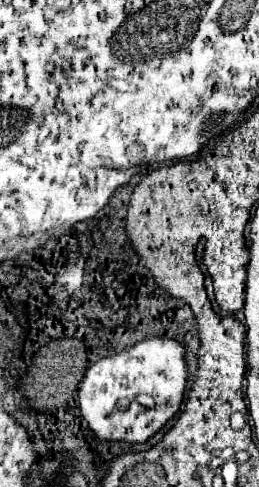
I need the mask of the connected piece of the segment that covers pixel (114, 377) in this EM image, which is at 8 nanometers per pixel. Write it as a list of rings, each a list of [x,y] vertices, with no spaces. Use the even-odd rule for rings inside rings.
[[[154,336],[134,344],[130,350],[94,362],[80,382],[80,410],[90,430],[100,440],[146,442],[154,436],[178,410],[188,384],[186,346],[174,338]],[[136,394],[150,394],[156,400],[154,408],[136,402]],[[118,400],[130,400],[128,408],[120,410]]]

